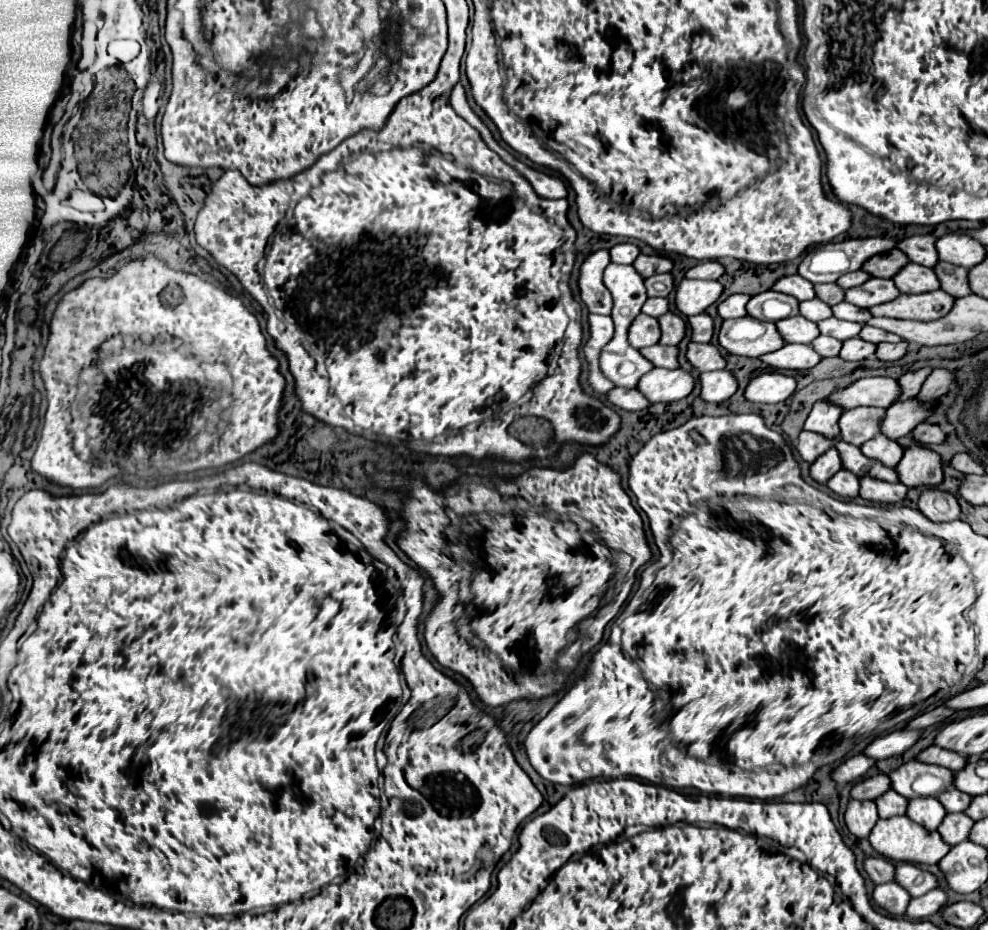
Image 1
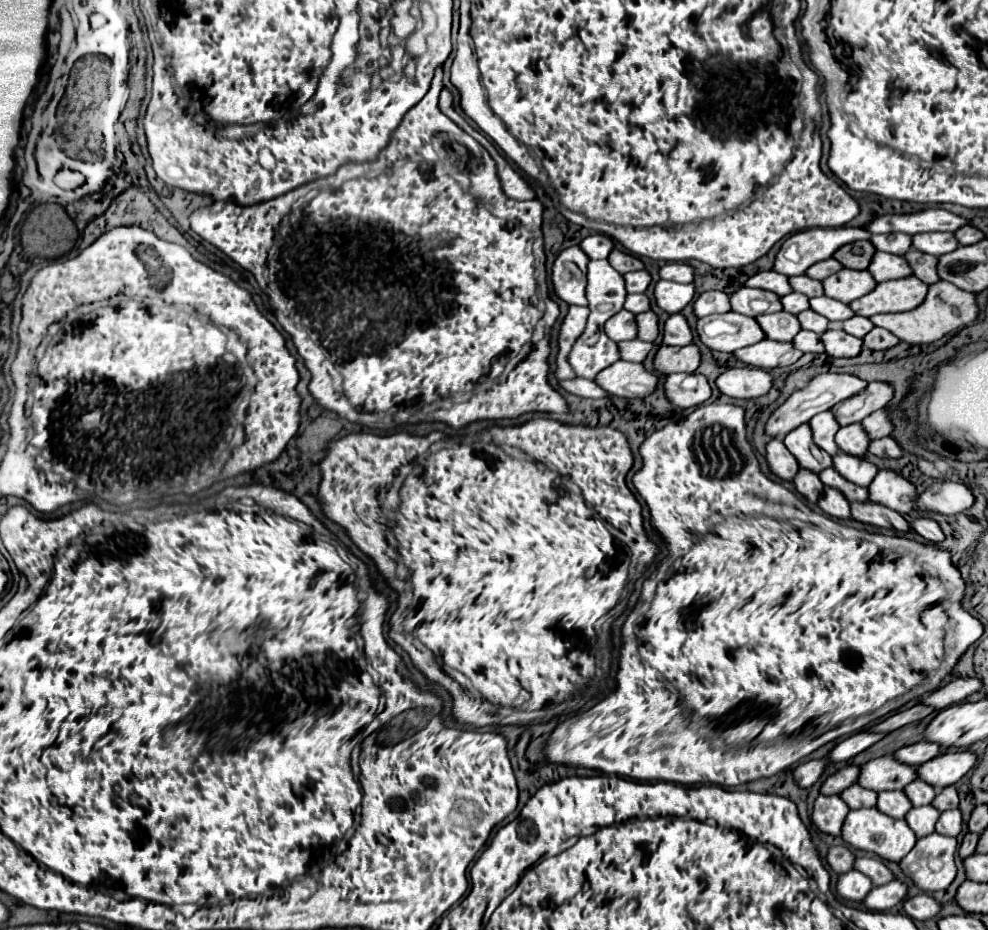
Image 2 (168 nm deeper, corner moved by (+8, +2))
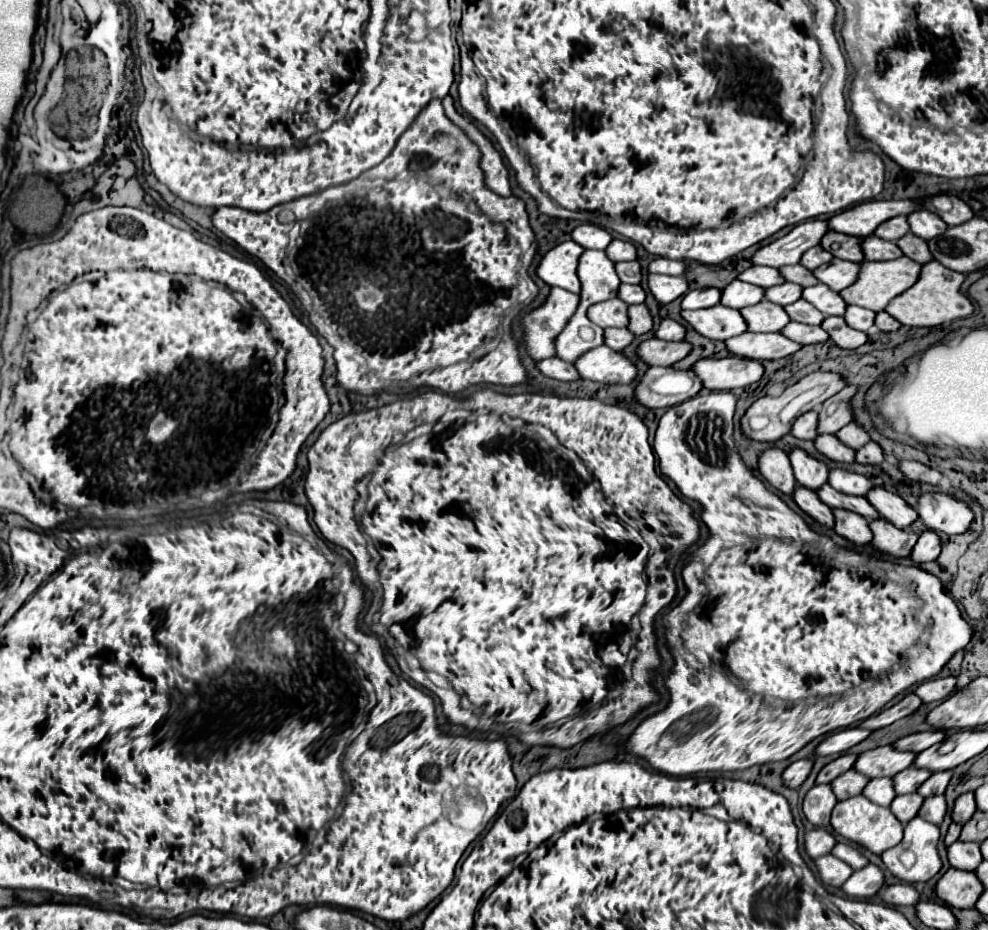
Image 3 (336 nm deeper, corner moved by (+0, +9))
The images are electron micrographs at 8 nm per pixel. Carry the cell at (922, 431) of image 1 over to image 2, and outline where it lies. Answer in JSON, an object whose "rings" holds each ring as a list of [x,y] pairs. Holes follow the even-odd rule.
{"rings":[[[888,436],[870,442],[868,452],[872,456],[878,456],[878,458],[898,458],[898,456],[902,456],[902,450],[898,448],[898,444],[892,438],[888,438]]]}

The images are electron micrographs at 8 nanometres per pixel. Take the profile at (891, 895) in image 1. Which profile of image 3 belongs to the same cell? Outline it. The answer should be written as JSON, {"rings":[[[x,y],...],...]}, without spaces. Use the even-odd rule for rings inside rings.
{"rings":[[[824,855],[822,859],[818,859],[816,869],[818,869],[820,881],[824,881],[824,885],[832,885],[832,887],[842,887],[854,873],[854,869],[848,863],[844,863],[842,859],[838,859],[834,855]]]}

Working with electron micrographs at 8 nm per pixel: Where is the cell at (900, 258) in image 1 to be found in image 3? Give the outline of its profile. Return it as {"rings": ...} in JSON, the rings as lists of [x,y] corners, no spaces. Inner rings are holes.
{"rings":[[[830,231],[826,235],[826,239],[822,239],[822,247],[826,251],[830,251],[838,259],[846,259],[846,261],[854,261],[854,263],[862,263],[864,261],[862,237]]]}

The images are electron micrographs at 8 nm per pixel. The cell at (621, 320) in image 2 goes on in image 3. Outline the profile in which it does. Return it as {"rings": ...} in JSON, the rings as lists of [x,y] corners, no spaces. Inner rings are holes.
{"rings":[[[610,299],[590,307],[590,321],[608,329],[608,327],[628,327],[628,305],[622,299]]]}

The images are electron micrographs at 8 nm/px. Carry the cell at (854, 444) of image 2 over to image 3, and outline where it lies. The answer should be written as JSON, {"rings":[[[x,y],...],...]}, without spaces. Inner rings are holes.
{"rings":[[[820,435],[816,439],[816,447],[818,451],[826,457],[826,459],[834,459],[834,461],[842,461],[842,463],[852,463],[856,457],[856,451],[848,445],[844,445],[836,435]]]}

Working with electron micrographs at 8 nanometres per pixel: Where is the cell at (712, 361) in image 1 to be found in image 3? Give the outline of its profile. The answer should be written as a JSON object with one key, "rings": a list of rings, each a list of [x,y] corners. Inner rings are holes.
{"rings":[[[656,337],[638,345],[638,355],[648,365],[666,365],[666,367],[670,367],[670,365],[682,361],[690,351],[692,351],[692,345],[688,341],[670,343],[670,341],[660,341]]]}

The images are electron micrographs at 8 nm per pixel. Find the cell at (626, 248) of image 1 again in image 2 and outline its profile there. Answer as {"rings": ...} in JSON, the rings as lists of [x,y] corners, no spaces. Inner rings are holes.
{"rings":[[[592,234],[592,236],[586,236],[582,242],[580,242],[580,248],[584,250],[584,254],[592,260],[598,260],[598,258],[608,258],[610,250],[614,248],[612,240],[604,234]]]}

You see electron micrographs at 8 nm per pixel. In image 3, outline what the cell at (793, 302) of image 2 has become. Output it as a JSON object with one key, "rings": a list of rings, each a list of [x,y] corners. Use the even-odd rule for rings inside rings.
{"rings":[[[784,283],[784,285],[766,289],[766,299],[772,303],[778,303],[782,307],[786,307],[786,303],[790,303],[790,301],[798,301],[800,297],[802,297],[802,287],[796,283]]]}

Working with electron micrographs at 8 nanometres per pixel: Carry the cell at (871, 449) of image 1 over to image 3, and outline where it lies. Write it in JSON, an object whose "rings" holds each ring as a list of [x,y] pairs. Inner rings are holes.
{"rings":[[[840,467],[830,471],[828,483],[832,487],[836,487],[838,491],[848,493],[848,495],[866,495],[866,491],[872,487],[870,479],[866,479],[864,475],[854,473],[854,471],[846,471],[846,469],[840,469]]]}

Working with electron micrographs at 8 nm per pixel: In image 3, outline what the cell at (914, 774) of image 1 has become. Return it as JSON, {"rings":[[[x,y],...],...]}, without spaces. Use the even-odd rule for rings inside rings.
{"rings":[[[876,747],[872,751],[866,751],[858,757],[854,763],[854,769],[868,779],[874,777],[894,777],[900,771],[908,769],[914,763],[914,753],[906,751],[896,751],[894,747]]]}

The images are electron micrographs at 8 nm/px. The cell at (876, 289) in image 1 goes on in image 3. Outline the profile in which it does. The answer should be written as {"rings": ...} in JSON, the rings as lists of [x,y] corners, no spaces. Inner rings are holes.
{"rings":[[[832,259],[830,263],[818,267],[814,271],[814,275],[818,277],[820,283],[828,285],[832,291],[842,291],[846,287],[850,287],[852,283],[858,281],[858,273],[860,273],[860,265],[852,263],[852,261],[842,261],[842,259]]]}

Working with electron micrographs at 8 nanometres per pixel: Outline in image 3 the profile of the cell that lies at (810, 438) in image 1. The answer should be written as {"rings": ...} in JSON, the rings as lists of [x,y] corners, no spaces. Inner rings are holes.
{"rings":[[[770,447],[760,455],[760,475],[778,491],[792,495],[796,487],[796,477],[792,471],[790,457],[784,449]]]}

